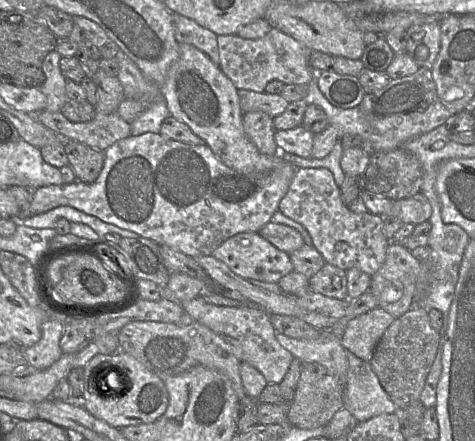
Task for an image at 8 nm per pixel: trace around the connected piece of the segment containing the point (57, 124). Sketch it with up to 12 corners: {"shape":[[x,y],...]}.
{"shape":[[60,111],[35,116],[63,140],[102,152],[131,136],[117,111],[71,122]]}

